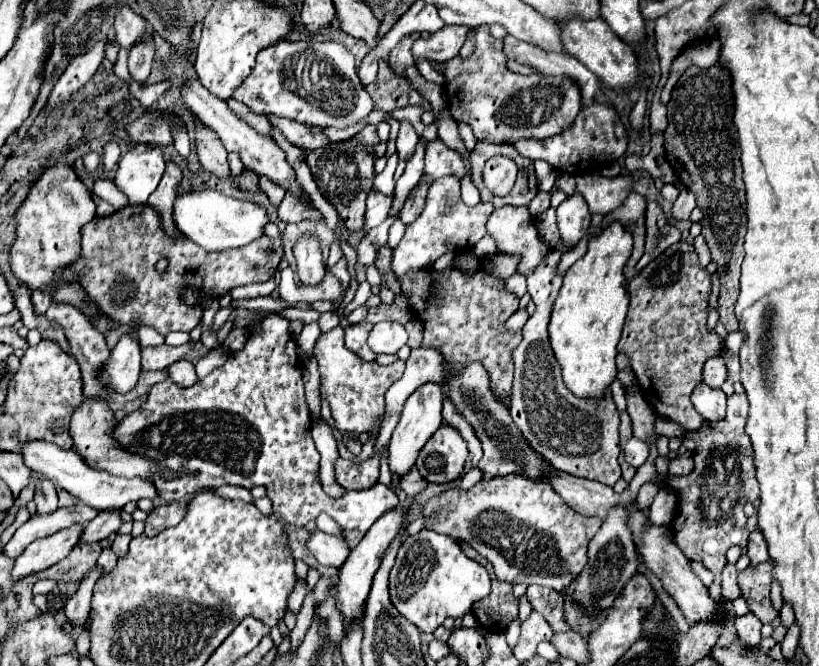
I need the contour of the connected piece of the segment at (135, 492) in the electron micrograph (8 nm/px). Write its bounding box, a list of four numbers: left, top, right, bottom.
[22,442,156,512]

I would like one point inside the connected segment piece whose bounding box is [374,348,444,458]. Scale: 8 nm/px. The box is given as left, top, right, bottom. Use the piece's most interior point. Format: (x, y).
(425, 364)

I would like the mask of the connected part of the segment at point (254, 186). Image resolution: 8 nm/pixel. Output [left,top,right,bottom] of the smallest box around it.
[238,170,258,190]

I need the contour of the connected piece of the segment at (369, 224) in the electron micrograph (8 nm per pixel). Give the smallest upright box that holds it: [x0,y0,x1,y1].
[348,190,392,248]

